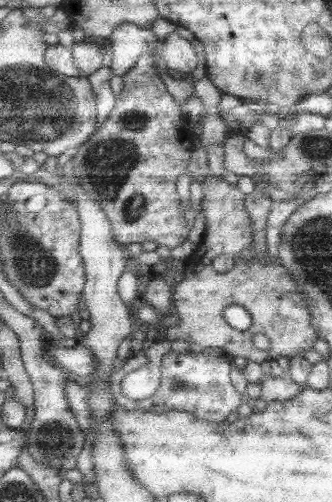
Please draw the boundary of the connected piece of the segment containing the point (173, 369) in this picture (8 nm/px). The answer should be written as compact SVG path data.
M202 350L202 354L176 354L176 352L170 352L162 360L162 376L164 376L164 380L162 380L158 392L152 398L138 400L138 402L124 398L122 386L120 386L122 380L124 380L124 376L128 372L144 366L144 364L148 364L144 352L136 352L112 376L112 392L114 392L116 402L120 406L126 406L130 410L144 408L144 410L152 410L152 412L184 410L184 412L190 412L190 414L198 416L200 420L210 420L210 422L218 424L218 422L224 422L226 416L240 406L240 402L244 402L242 396L232 388L230 382L220 382L220 380L228 378L228 372L232 370L230 364L228 364L228 360L220 358L220 356L210 356L210 354L206 354L206 350Z

